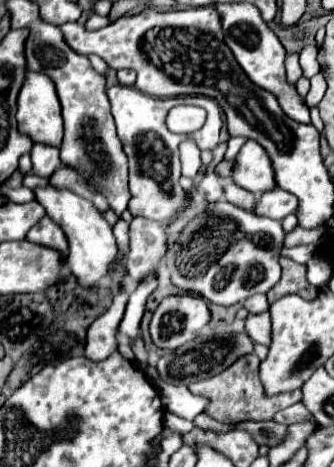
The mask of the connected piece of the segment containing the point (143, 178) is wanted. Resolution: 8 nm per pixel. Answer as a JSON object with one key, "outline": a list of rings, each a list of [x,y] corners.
{"outline":[[[112,86],[108,88],[108,98],[112,104],[112,116],[116,120],[118,138],[128,154],[129,191],[132,182],[132,194],[128,210],[132,216],[144,216],[150,220],[166,220],[172,218],[174,212],[184,204],[184,190],[178,184],[180,178],[180,158],[178,144],[186,140],[184,134],[172,134],[164,118],[174,104],[196,104],[202,106],[208,116],[204,126],[194,134],[194,140],[200,140],[200,150],[214,150],[220,142],[222,128],[222,110],[216,106],[216,100],[208,96],[180,96],[180,98],[154,98],[146,96],[130,86]]]}

